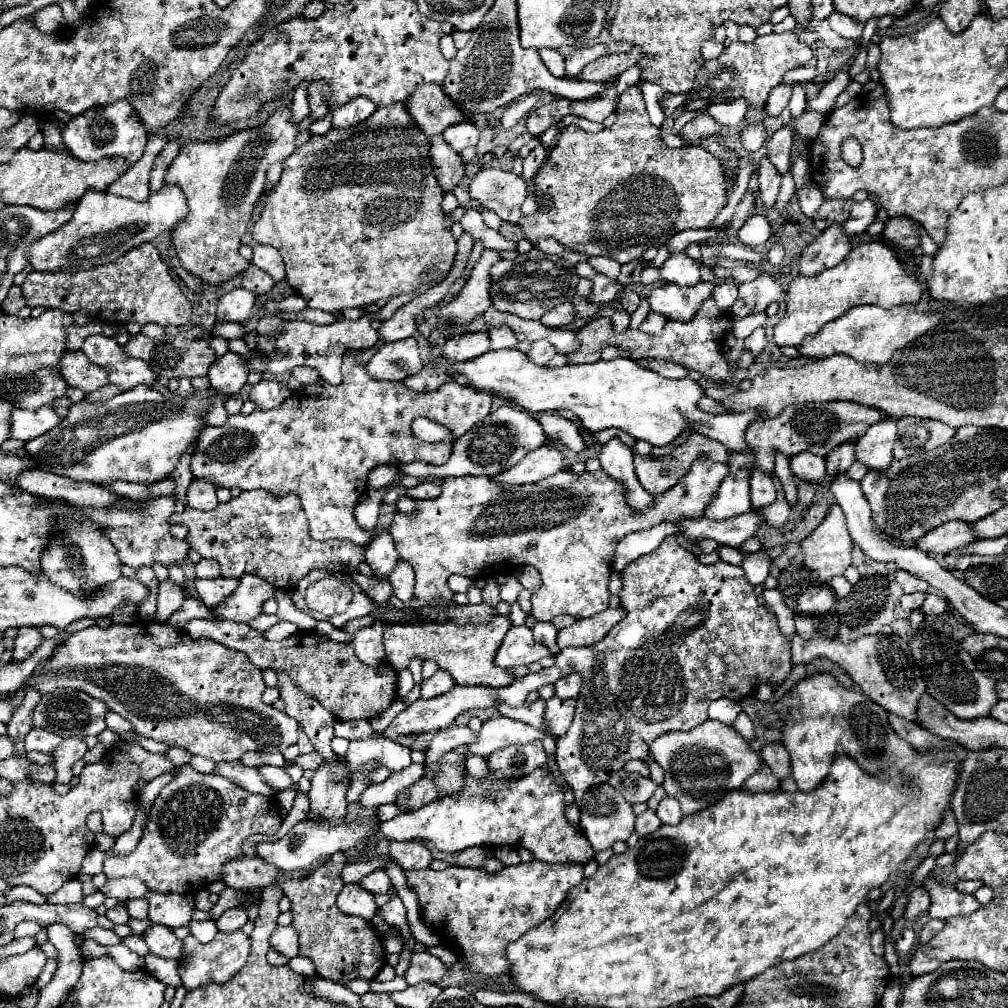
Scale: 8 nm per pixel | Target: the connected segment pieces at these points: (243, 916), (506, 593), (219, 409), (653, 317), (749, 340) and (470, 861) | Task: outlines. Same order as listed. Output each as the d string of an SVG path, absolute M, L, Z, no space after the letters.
M237 906L237 908L231 908L231 910L227 910L225 914L221 914L221 918L219 918L215 924L217 924L217 930L219 930L219 932L231 934L231 932L241 930L245 922L247 922L247 912Z
M509 574L509 576L507 576L507 584L505 584L505 586L501 586L501 600L503 600L503 602L507 602L507 604L513 604L513 602L517 600L517 596L519 596L521 588L523 588L523 586L519 586L519 584L517 584L515 576L513 576L513 574Z
M215 398L213 400L213 404L209 406L209 410L207 412L203 412L203 420L205 420L205 424L209 424L209 426L221 426L225 420L227 420L227 410L223 408L223 402L219 400L219 398Z
M649 312L647 318L640 325L639 330L646 333L654 333L660 327L663 327L665 322L667 322L667 316L659 316L659 312Z
M757 328L753 330L751 336L745 338L745 350L749 350L753 356L759 356L763 348L765 348L765 330Z
M423 840L423 844L431 850L431 854L435 856L435 860L445 860L451 866L461 866L461 868L483 868L485 864L485 850L483 848L467 848L465 852L459 854L447 854L447 852L439 852L431 842Z

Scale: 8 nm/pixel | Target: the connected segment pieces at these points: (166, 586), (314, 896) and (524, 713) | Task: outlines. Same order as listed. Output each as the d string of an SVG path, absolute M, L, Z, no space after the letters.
M165 580L159 588L159 604L157 604L157 622L167 622L167 618L175 612L175 608L179 604L183 604L185 596L183 592L179 592L179 588L171 582L171 580Z
M335 854L331 862L317 868L311 876L301 880L283 878L283 892L291 900L293 926L299 932L299 956L309 958L315 966L317 976L345 984L353 978L373 980L385 964L385 952L381 938L369 922L363 918L347 916L337 910L335 900L343 888L341 870L347 862L347 854Z
M542 699L535 700L533 704L529 702L523 702L521 706L509 706L509 704L503 704L499 700L499 704L495 706L499 710L501 716L507 716L507 718L513 718L513 720L519 720L519 722L525 722L525 724L531 724L533 728L539 728L543 732L545 730L545 724L543 724L543 716L545 712L545 701Z

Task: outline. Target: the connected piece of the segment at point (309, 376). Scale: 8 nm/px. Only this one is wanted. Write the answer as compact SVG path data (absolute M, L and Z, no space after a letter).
M297 366L291 370L291 376L301 382L301 384L315 384L319 380L317 372L313 372L313 368L305 368L305 366Z

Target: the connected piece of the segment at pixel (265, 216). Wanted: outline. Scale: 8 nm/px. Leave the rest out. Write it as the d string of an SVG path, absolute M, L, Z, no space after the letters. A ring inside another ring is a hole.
M399 102L399 104L391 104L387 108L379 108L371 116L371 120L365 120L365 122L357 124L355 128L329 130L323 136L311 136L297 152L293 152L285 160L281 180L277 182L273 192L269 192L269 198L267 198L265 208L261 212L261 218L253 226L253 240L257 244L267 244L267 246L273 246L279 250L279 254L283 256L283 262L285 262L287 282L295 288L295 292L299 292L305 298L309 308L319 308L319 310L337 314L345 306L357 308L361 304L373 304L373 302L379 302L383 298L389 300L393 296L413 292L419 284L425 282L427 276L443 274L451 268L455 254L457 254L457 240L445 228L445 212L441 210L441 198L443 198L443 190L439 188L439 184L433 176L433 168L431 168L429 138L415 126L415 122L411 122L411 116L407 114L405 104ZM429 264L435 264L437 268L425 274L425 268Z

